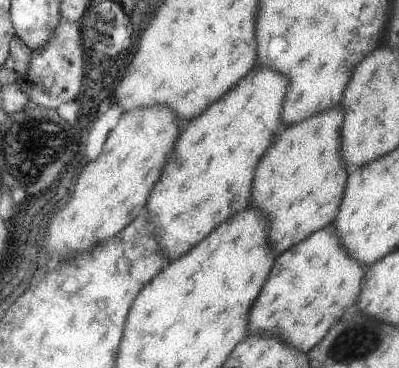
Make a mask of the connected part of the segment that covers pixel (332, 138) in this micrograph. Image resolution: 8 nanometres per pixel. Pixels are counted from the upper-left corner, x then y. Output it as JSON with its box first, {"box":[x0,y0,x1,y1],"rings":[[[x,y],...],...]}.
{"box":[252,108,350,256],"rings":[[[330,108],[320,115],[312,115],[300,123],[295,123],[292,127],[287,126],[288,129],[278,135],[276,143],[268,147],[268,155],[264,155],[260,167],[256,169],[256,187],[252,187],[252,205],[262,209],[272,223],[270,235],[277,256],[310,237],[316,230],[322,230],[324,226],[332,224],[339,214],[343,195],[347,189],[347,179],[350,177],[349,167],[346,167],[343,160],[342,149],[338,149],[342,145],[340,141],[342,121],[344,121],[342,111]]]}

